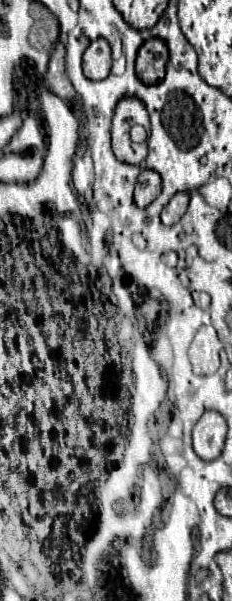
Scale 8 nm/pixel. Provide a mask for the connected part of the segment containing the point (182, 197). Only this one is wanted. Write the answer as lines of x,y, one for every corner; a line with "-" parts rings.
177,192
177,194
169,200
169,204
163,208
163,212
161,212
161,222
167,224
167,226
175,224
175,222
185,214
187,204
189,204
189,194
187,194
187,192

